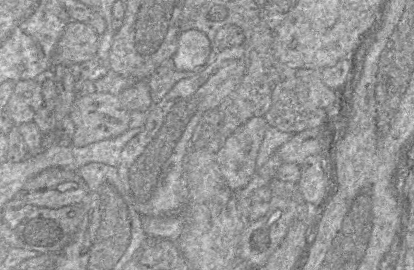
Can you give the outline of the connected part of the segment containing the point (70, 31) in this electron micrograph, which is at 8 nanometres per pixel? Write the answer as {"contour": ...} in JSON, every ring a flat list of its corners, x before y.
{"contour":[[69,21,55,48,52,67,78,65,90,60,97,52,99,37,88,23]]}

